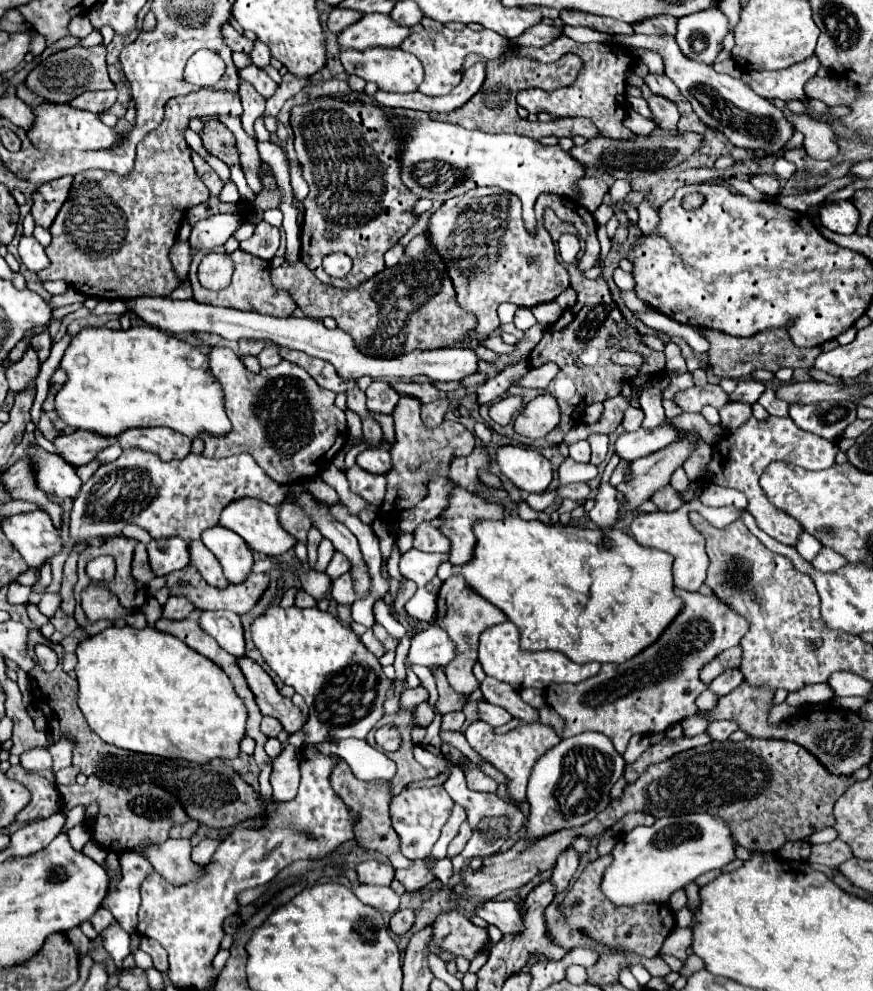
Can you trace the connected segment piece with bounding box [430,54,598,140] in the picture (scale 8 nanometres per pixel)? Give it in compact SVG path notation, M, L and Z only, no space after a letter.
M566 54L564 58L556 60L554 64L542 64L538 60L532 58L510 58L510 60L486 60L488 62L488 74L486 74L486 82L480 90L480 94L472 96L460 110L456 112L446 112L446 114L430 114L430 118L438 118L442 122L450 122L450 124L460 124L464 128L472 128L472 130L482 130L488 134L498 134L498 132L506 132L506 134L522 134L522 136L530 136L530 138L542 138L542 136L584 136L584 138L594 138L598 132L592 126L592 122L588 120L552 120L548 124L540 122L528 122L522 120L516 112L516 94L522 88L530 88L530 86L552 86L552 88L562 88L572 84L580 70L582 70L582 58L576 54Z

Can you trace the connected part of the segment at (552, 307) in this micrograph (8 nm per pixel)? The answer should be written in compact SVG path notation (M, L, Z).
M544 302L544 304L538 304L538 306L534 306L532 308L532 314L536 316L536 320L546 328L546 326L550 326L556 318L560 318L560 312L564 312L560 306L558 306L558 302Z

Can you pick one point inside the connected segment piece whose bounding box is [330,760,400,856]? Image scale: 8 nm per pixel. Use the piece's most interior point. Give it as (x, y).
(371, 800)

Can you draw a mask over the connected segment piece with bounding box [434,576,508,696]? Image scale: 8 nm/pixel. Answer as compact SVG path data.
M452 576L448 578L440 592L438 592L438 612L436 612L436 626L440 626L448 638L452 638L454 646L456 646L456 656L452 658L452 662L446 666L446 676L450 686L458 692L458 694L472 694L474 690L478 690L478 680L472 674L472 666L476 664L478 658L478 636L492 624L498 622L506 622L506 614L500 612L496 606L492 606L488 600L484 600L482 596L478 596L476 592L468 590L466 582L462 576Z

